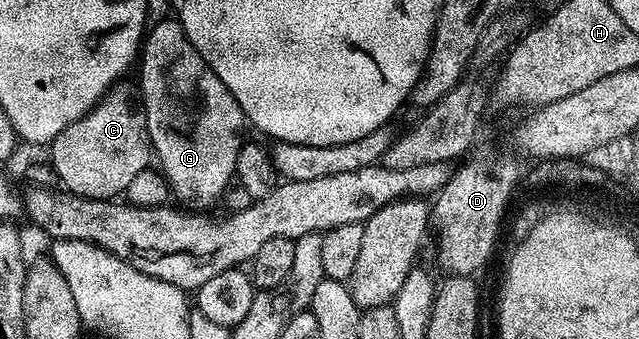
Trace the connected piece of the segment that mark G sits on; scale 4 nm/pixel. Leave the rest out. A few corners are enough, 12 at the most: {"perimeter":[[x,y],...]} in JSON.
{"perimeter":[[177,19],[140,50],[146,135],[178,197],[235,176],[242,108]]}

